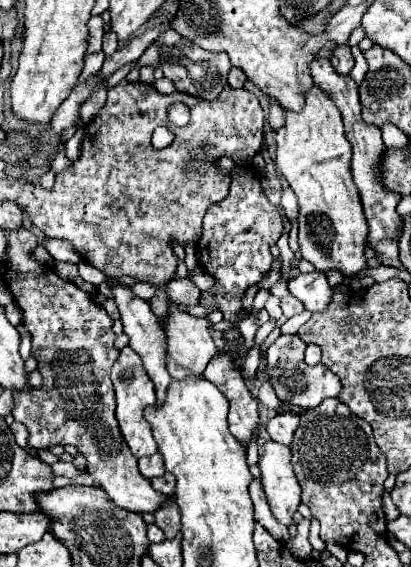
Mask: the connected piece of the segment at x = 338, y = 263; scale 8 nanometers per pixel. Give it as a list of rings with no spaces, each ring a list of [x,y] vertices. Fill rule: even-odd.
[[[313,85],[305,91],[305,105],[299,113],[283,109],[285,125],[275,133],[277,155],[275,165],[289,181],[299,201],[299,245],[301,255],[317,267],[317,271],[341,269],[345,275],[355,275],[365,269],[365,237],[367,221],[361,209],[361,199],[351,175],[351,143],[345,139],[341,113],[331,97]]]

